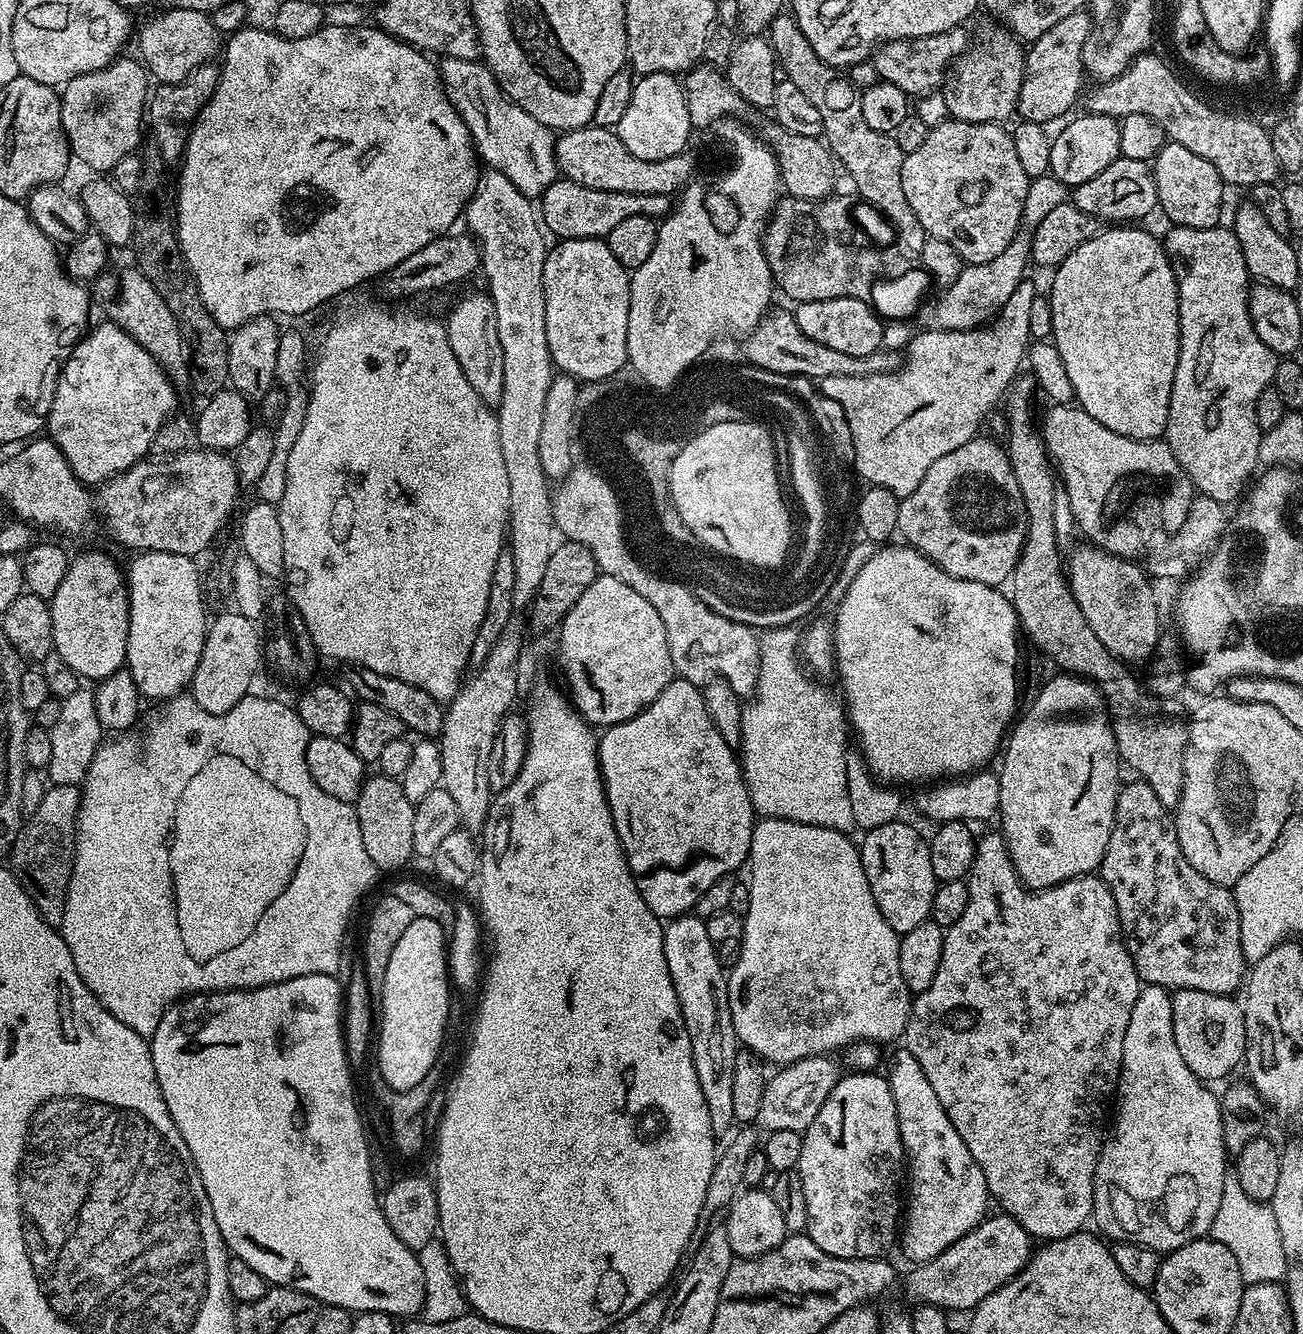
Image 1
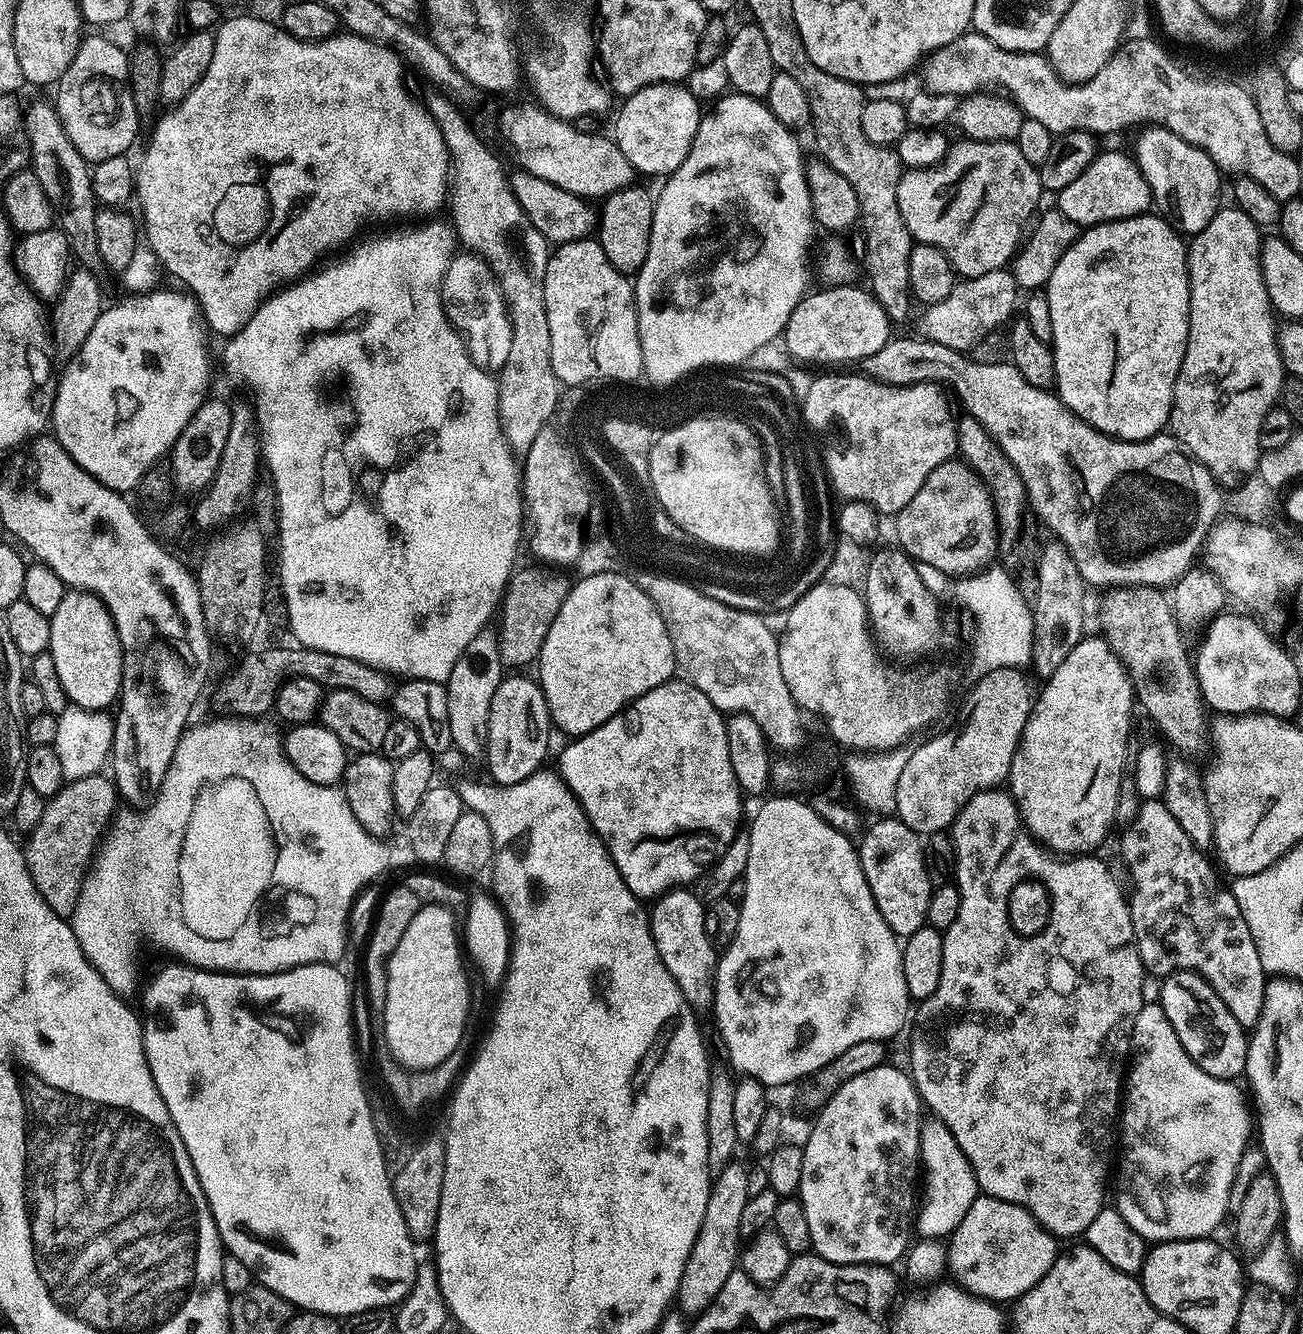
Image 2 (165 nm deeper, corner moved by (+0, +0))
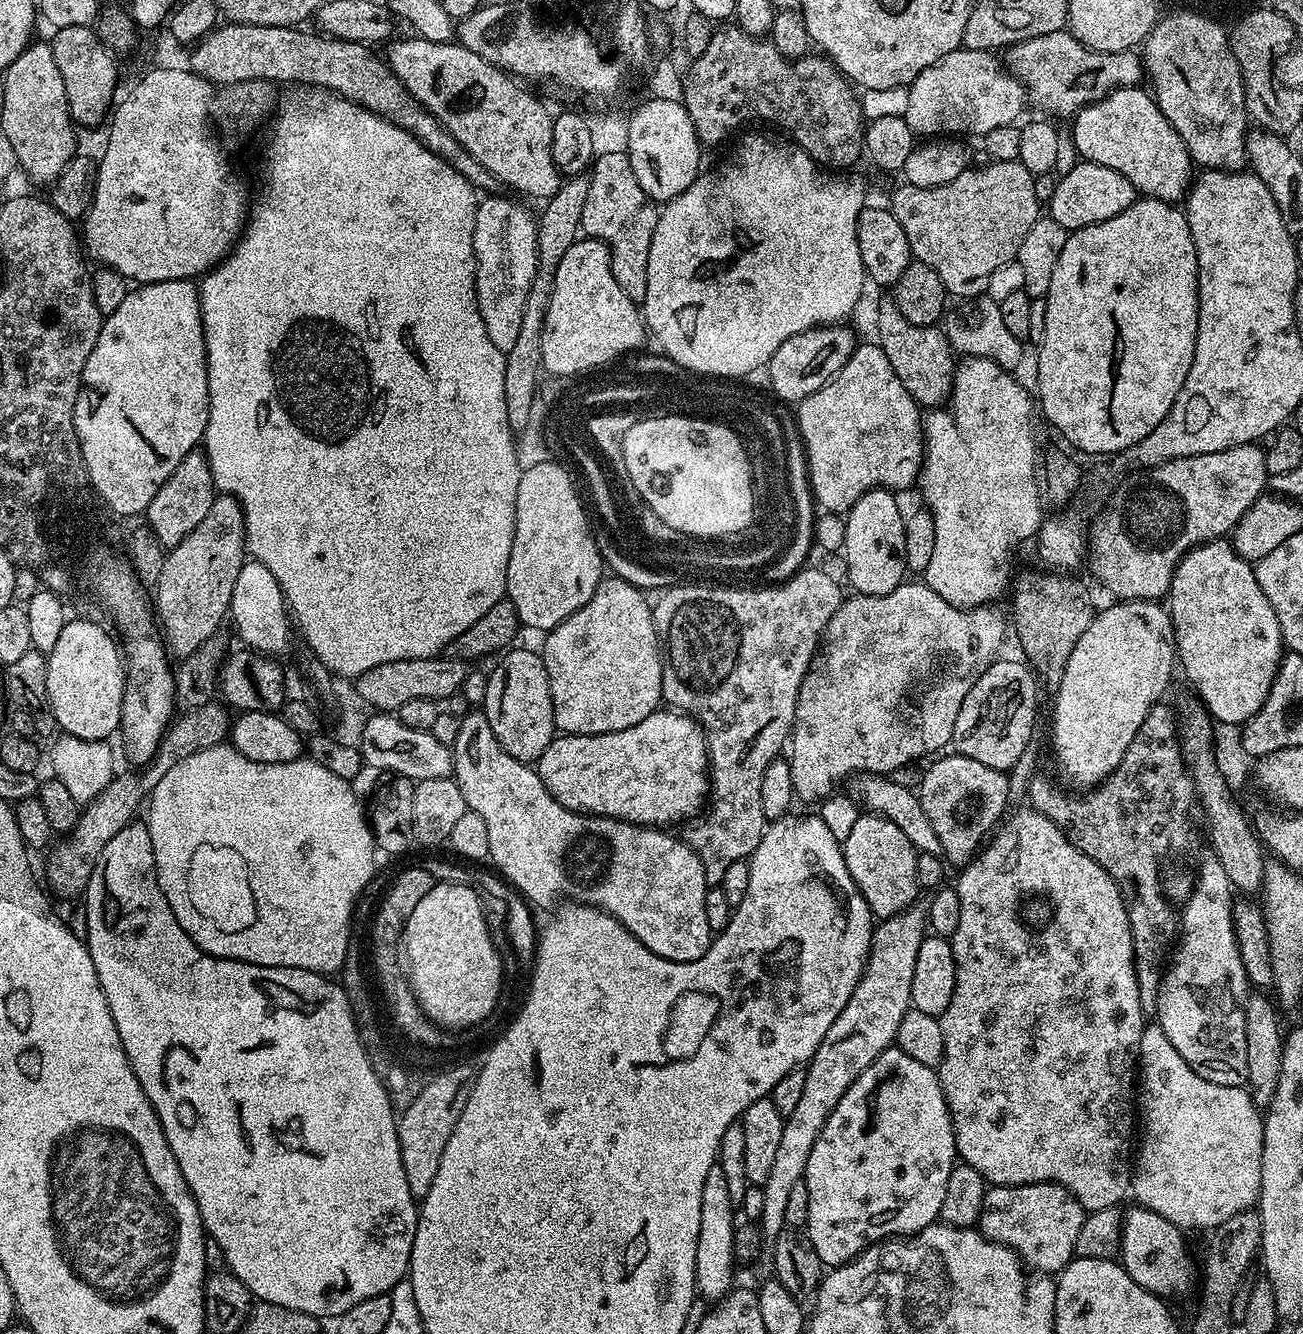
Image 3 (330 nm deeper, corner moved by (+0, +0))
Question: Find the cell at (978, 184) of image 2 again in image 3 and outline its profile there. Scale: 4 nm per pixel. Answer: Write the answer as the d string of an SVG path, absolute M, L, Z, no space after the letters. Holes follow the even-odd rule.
M993 160L985 163L985 168L976 168L977 166L969 166L962 174L958 174L958 178L954 178L954 182L946 182L942 186L934 186L933 188L923 188L922 186L914 186L913 184L901 183L900 189L892 196L892 204L890 203L890 211L898 218L898 222L902 222L902 230L906 230L906 242L910 242L910 250L913 257L919 263L930 266L930 270L934 270L934 274L938 274L938 278L942 278L942 286L949 297L956 296L978 296L983 297L988 287L992 284L992 275L999 268L1004 268L1009 263L1015 261L1018 254L1018 246L1022 246L1022 238L1026 238L1026 233L1030 230L1030 226L1034 226L1034 222L1040 219L1042 215L1042 201L1034 194L1034 182L1036 177L1032 175L1030 170L1026 170L1026 166L1022 166L1019 160Z

